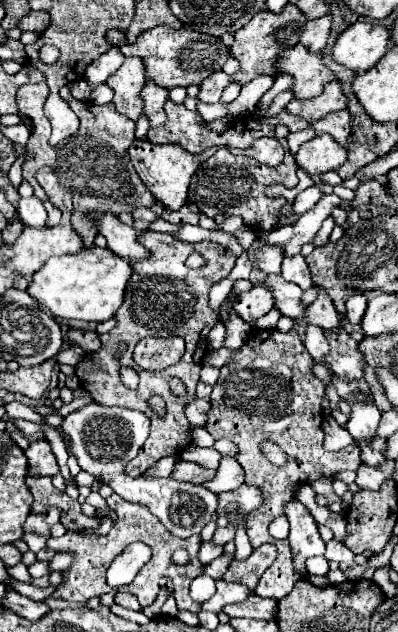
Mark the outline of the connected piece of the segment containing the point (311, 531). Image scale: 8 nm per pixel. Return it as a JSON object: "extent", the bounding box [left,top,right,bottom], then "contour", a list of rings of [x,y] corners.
{"extent":[284,500,324,572],"contour":[[[290,500],[284,506],[284,514],[290,522],[290,548],[294,554],[294,568],[298,572],[306,572],[306,558],[316,556],[316,554],[324,554],[324,540],[320,538],[318,526],[312,518],[312,514],[308,512],[308,508],[298,502],[298,500]]]}

